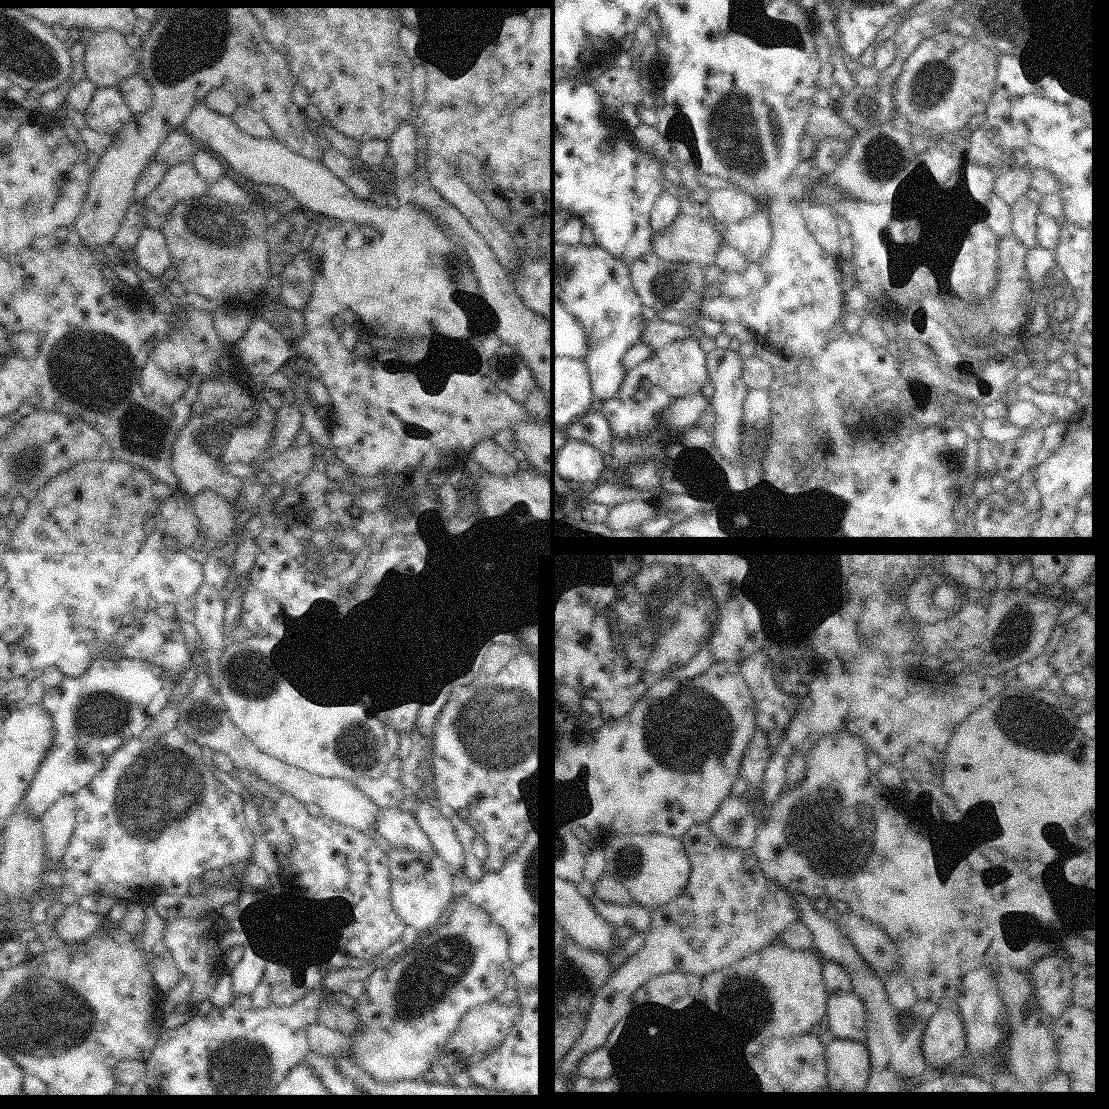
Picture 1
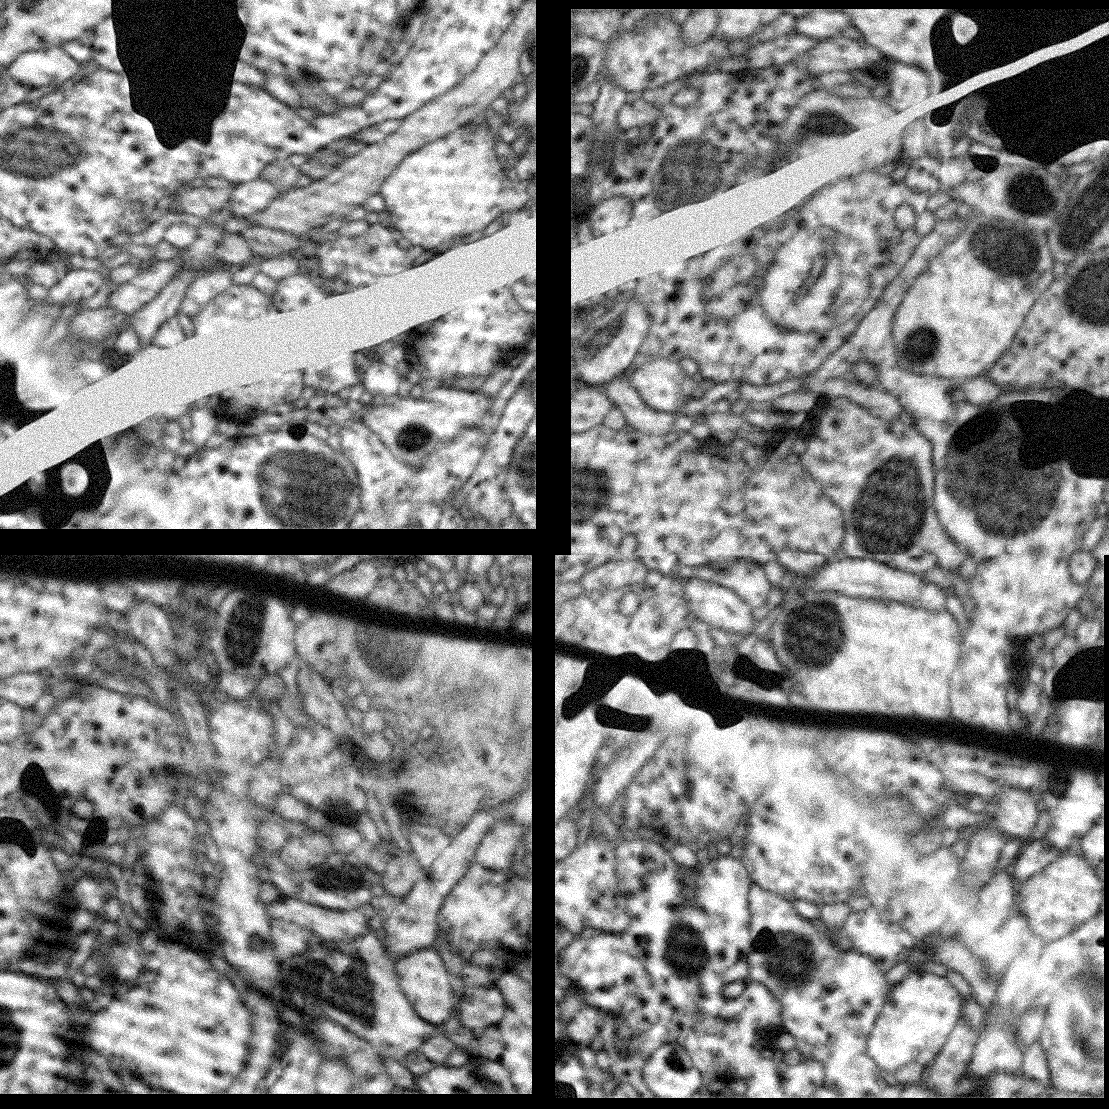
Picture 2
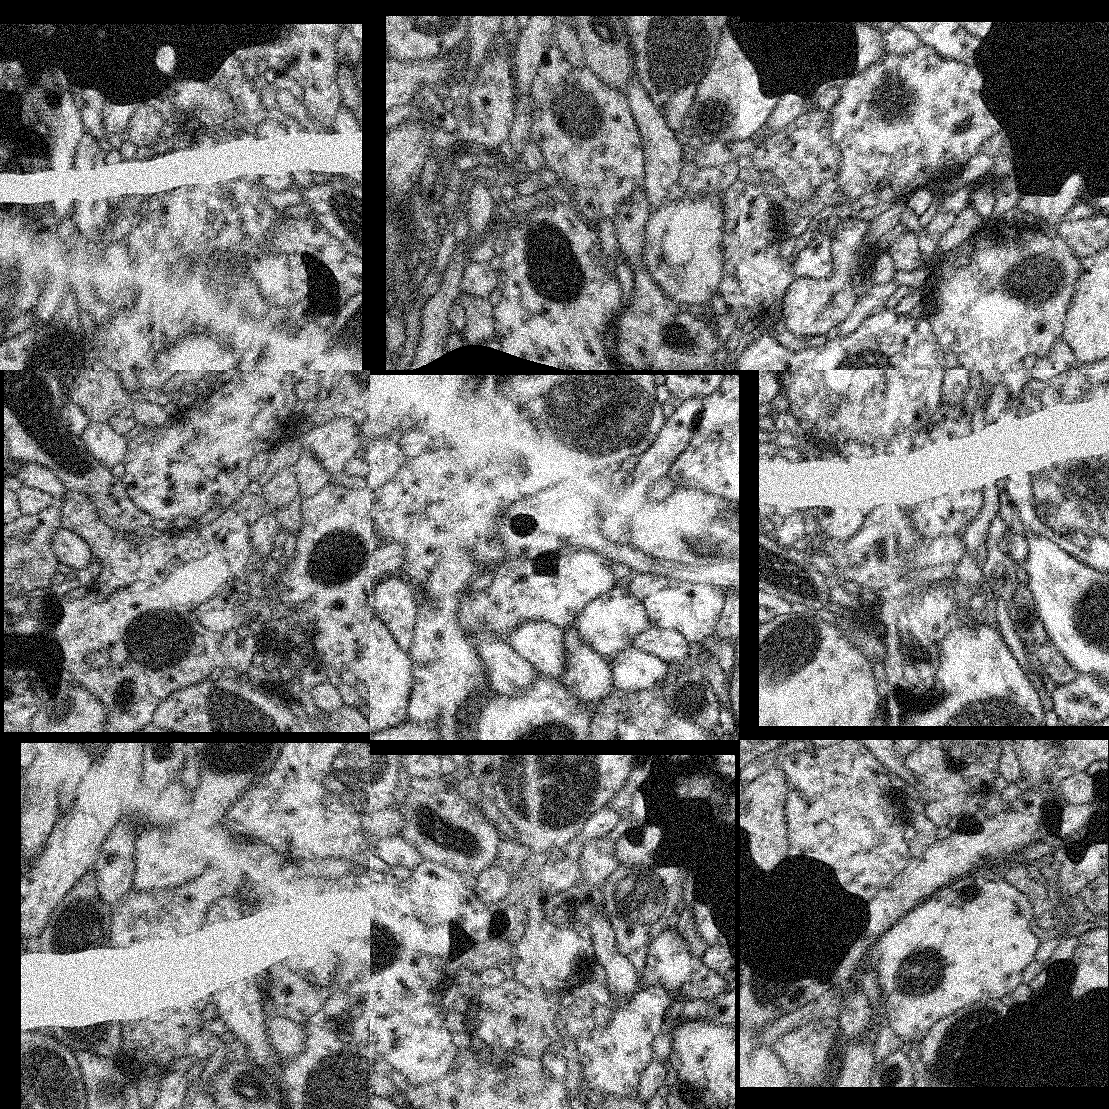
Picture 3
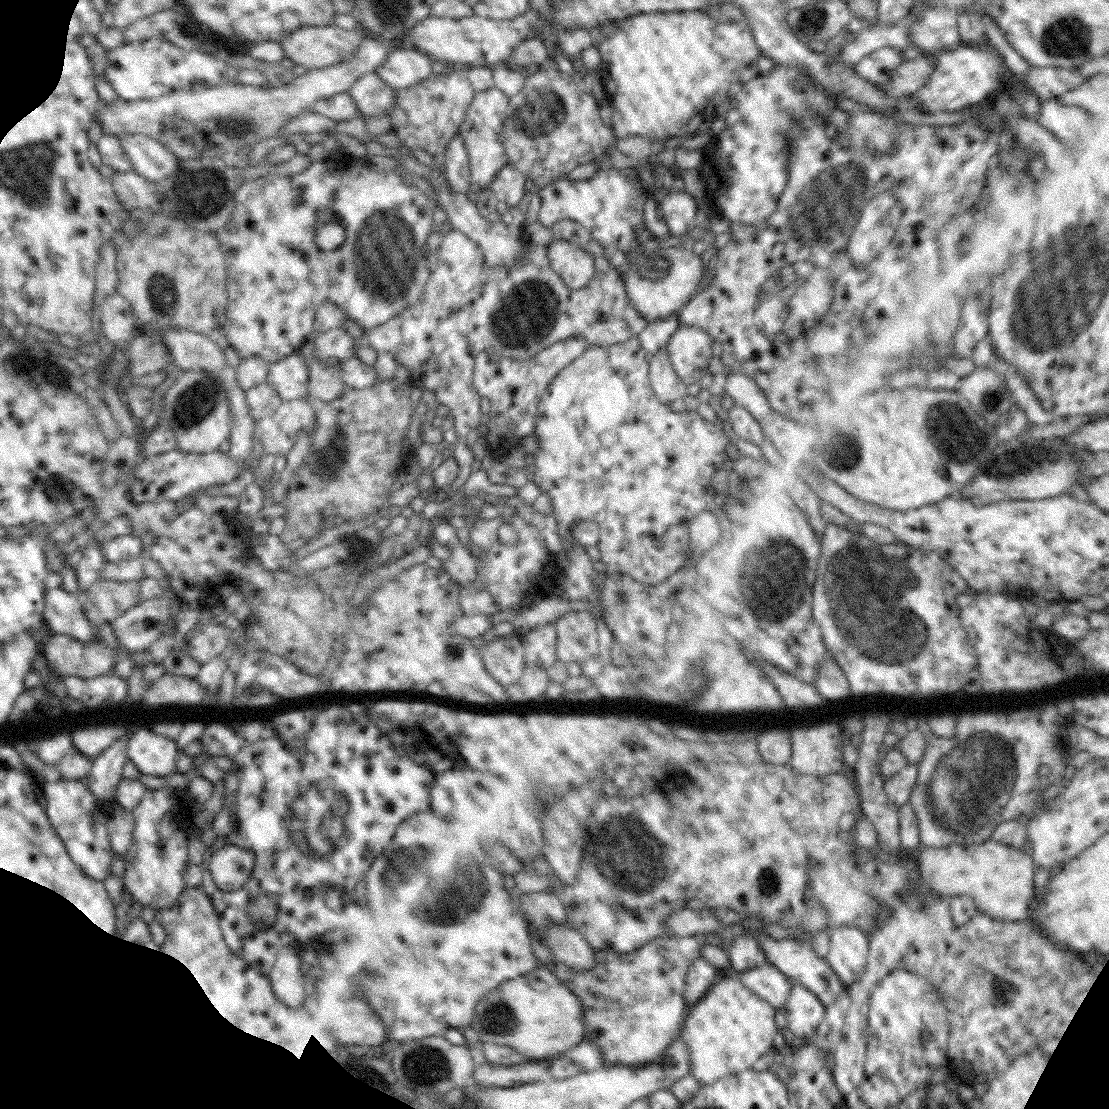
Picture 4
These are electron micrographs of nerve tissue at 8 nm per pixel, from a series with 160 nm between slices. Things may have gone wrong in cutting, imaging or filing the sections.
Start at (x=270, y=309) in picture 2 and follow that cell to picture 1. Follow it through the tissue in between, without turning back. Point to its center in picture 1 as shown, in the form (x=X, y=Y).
(x=179, y=148)

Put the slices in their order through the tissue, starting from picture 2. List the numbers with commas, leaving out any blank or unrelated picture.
2, 4, 1, 3

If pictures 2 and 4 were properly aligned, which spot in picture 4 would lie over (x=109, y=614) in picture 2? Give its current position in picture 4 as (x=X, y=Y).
(x=86, y=311)

